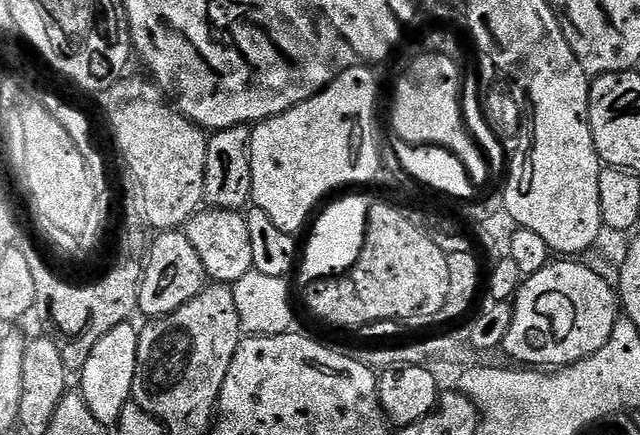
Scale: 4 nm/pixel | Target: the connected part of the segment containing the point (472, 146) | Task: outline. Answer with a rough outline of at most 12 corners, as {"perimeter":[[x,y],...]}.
{"perimeter":[[425,53],[404,74],[391,126],[448,142],[490,182],[464,121],[461,67]]}

